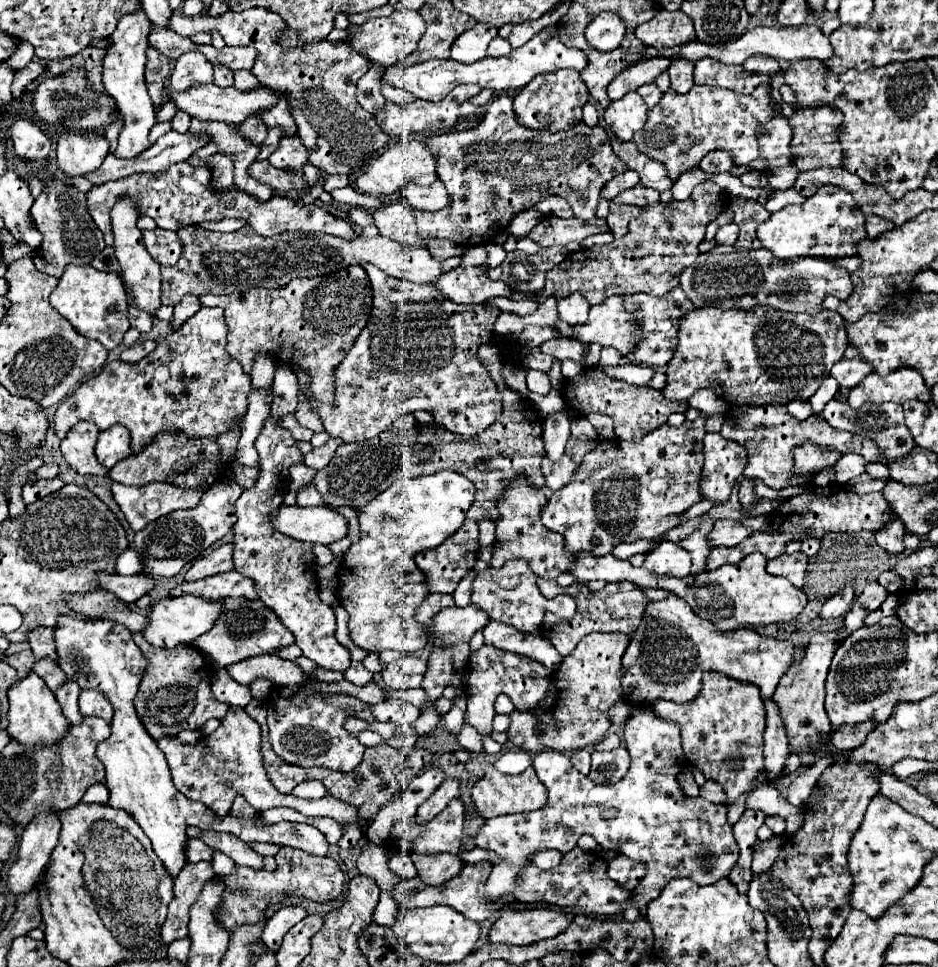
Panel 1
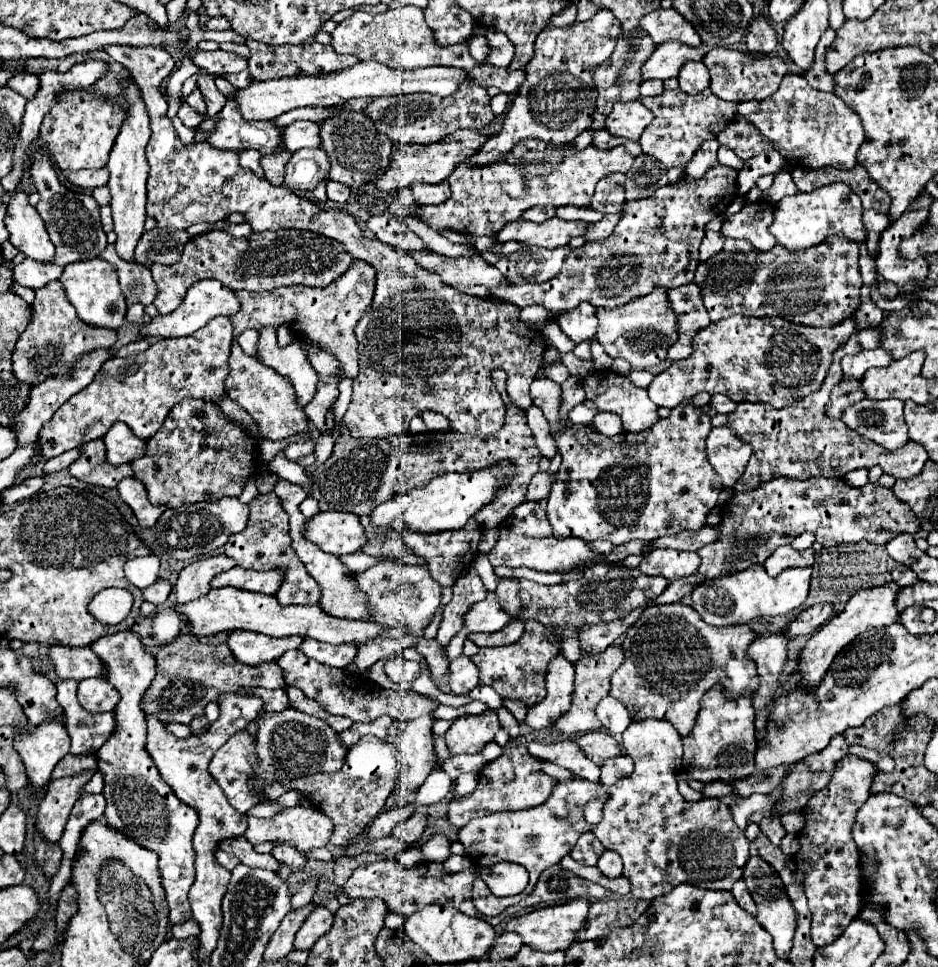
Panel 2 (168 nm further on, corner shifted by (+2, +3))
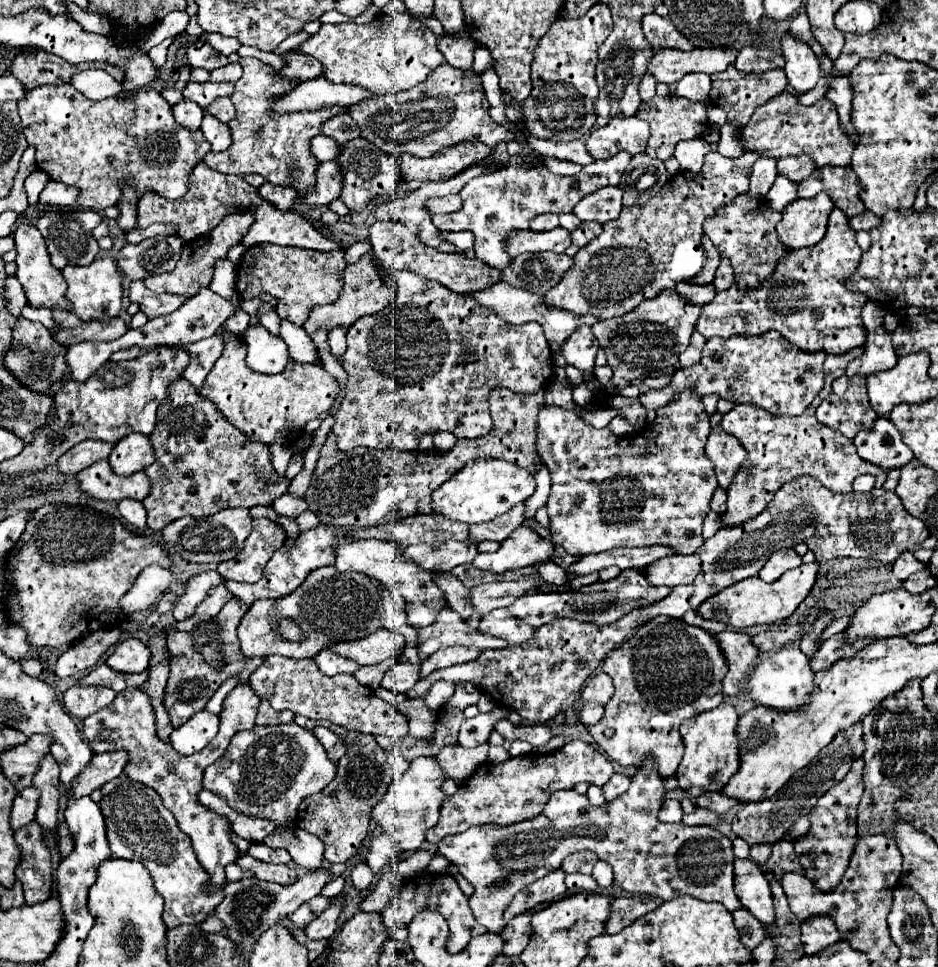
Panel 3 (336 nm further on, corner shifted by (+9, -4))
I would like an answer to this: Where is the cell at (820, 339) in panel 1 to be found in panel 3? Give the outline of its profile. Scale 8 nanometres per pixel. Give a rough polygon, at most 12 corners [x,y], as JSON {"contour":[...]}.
{"contour":[[775,330],[709,338],[697,366],[639,400],[691,388],[801,416],[823,388],[823,352]]}

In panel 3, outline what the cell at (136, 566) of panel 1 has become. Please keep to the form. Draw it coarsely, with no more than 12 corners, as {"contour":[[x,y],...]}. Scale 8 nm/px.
{"contour":[[147,566],[121,600],[123,612],[153,608],[171,570]]}

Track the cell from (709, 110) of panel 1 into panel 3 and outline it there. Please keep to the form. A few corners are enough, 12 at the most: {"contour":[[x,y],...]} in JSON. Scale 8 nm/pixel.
{"contour":[[671,96],[641,102],[651,126],[645,154],[673,156],[707,126],[707,104]]}

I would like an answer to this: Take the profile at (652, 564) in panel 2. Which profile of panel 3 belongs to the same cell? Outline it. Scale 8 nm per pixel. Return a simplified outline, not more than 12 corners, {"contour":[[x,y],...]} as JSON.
{"contour":[[667,556],[647,566],[653,586],[691,584],[699,556]]}

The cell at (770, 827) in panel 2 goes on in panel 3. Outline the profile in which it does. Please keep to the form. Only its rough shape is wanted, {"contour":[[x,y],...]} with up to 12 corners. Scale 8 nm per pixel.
{"contour":[[751,846],[749,860],[763,864],[771,854],[771,846]]}

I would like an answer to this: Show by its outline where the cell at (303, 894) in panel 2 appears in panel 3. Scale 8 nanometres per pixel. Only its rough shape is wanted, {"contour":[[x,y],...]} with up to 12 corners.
{"contour":[[291,824],[263,844],[285,848],[307,870],[323,864],[323,842]]}

